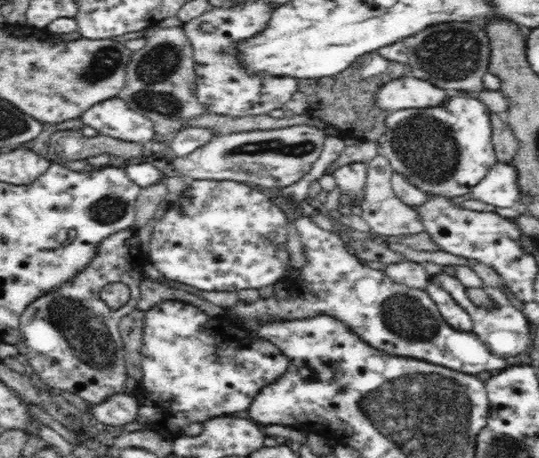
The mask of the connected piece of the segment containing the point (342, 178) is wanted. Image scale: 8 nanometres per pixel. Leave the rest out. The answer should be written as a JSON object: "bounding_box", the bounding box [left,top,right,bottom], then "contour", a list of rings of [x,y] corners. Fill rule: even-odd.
{"bounding_box":[332,163,367,206],"contour":[[[351,163],[338,167],[332,175],[341,189],[339,203],[343,206],[360,205],[362,189],[366,180],[367,165],[365,163]]]}

